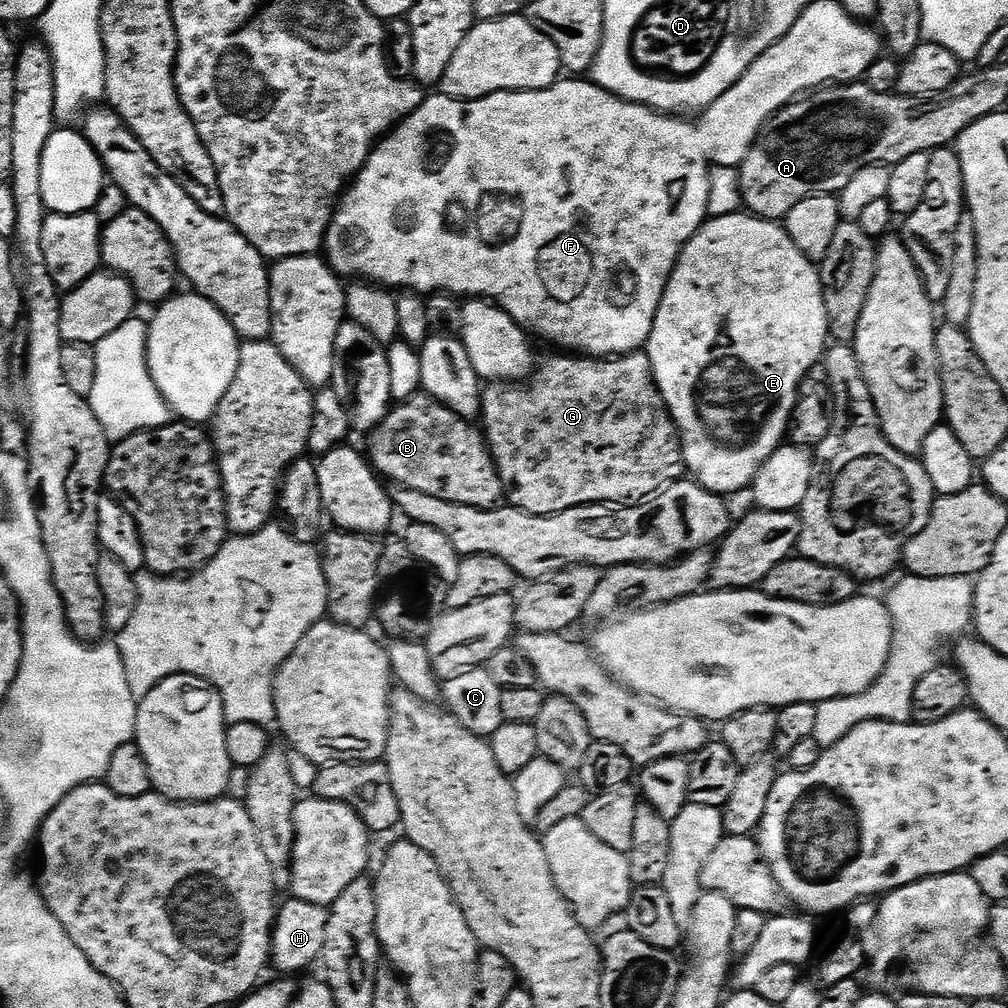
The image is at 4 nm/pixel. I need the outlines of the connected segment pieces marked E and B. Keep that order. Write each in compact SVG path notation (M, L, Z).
M743 211L732 212L728 216L713 216L704 221L704 225L682 250L676 268L670 274L670 282L656 311L654 330L646 345L656 385L676 424L676 430L680 433L680 449L684 455L685 469L695 483L717 494L740 492L743 488L745 491L751 485L760 473L760 468L785 443L790 432L792 412L796 408L796 399L800 393L800 384L808 371L823 361L829 340L820 269L813 260L806 258L806 254L802 254L802 250L798 250L798 246L794 246L790 234L783 226L775 220L762 220L759 216L745 214Z
M417 394L407 402L400 402L389 411L386 419L377 426L375 432L371 433L370 440L372 440L372 456L370 452L370 460L374 465L375 471L381 477L396 480L397 485L409 488L410 490L422 490L422 494L434 494L434 498L442 498L451 504L465 504L466 506L474 506L475 508L495 508L505 499L504 487L500 481L500 475L496 469L494 458L488 449L488 441L484 439L484 433L471 420L464 420L458 414L454 414L454 410L450 410L446 406L442 406L437 400L432 399L427 394Z

